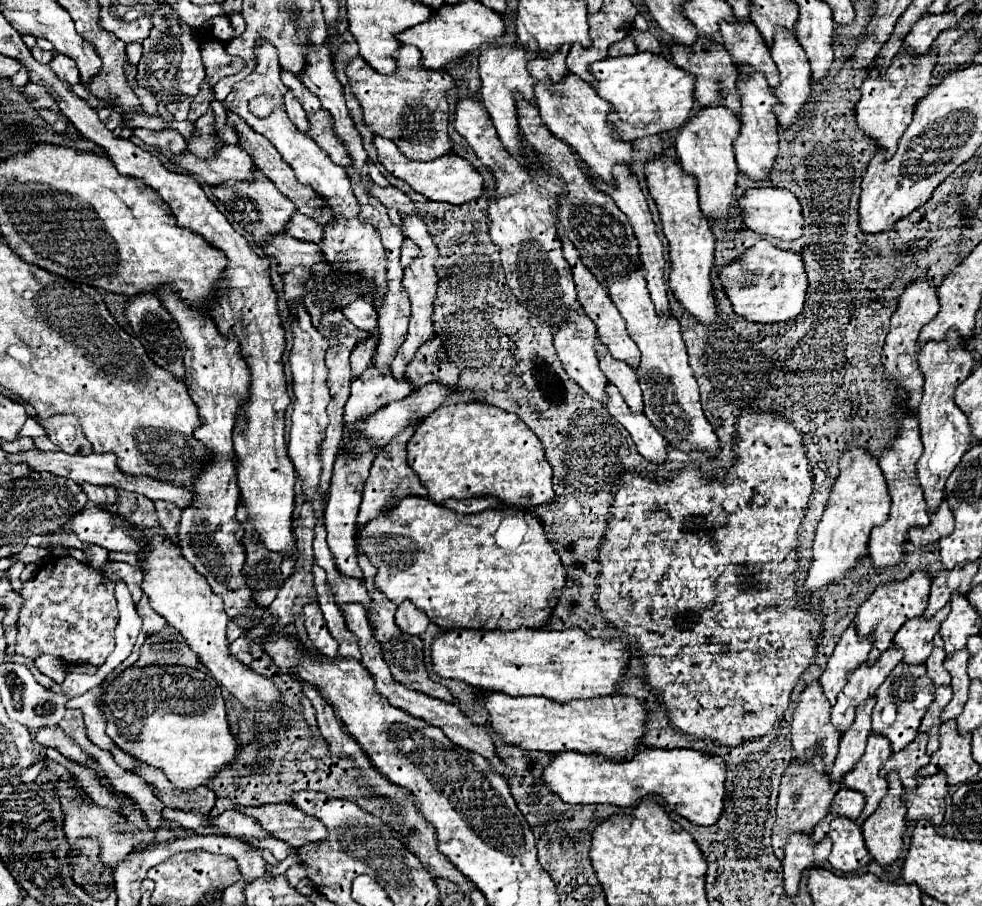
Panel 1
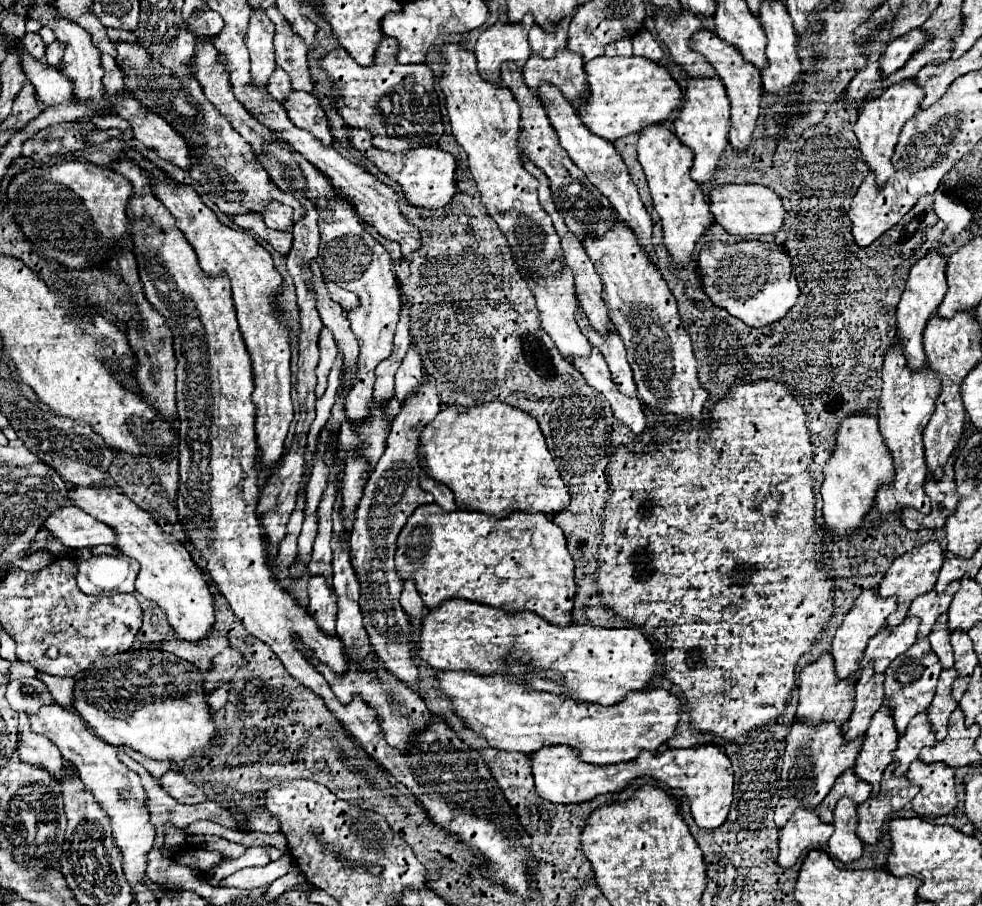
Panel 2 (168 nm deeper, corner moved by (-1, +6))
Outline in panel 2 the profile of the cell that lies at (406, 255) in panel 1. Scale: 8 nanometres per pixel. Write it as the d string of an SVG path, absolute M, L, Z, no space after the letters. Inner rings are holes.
M371 230L371 234L375 234L377 238L379 238L379 242L385 246L387 252L389 252L392 259L399 259L401 257L401 247L398 242L389 241L388 239L384 238L383 236L379 236L375 230Z

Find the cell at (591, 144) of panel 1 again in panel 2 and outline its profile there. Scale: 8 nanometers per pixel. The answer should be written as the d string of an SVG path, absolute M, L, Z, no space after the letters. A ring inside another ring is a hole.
M563 50L559 58L551 60L531 56L527 60L527 66L523 68L523 78L529 90L539 96L541 82L549 82L561 90L561 94L573 108L589 96L585 76L587 74L583 70L583 60L579 58L579 54L571 54L569 50Z

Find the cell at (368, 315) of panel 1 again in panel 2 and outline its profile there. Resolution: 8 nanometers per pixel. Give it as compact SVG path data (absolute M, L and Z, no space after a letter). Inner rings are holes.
M327 282L327 288L331 292L331 298L335 302L339 302L345 312L351 312L351 310L355 310L359 306L359 296L357 294L351 294L351 292L339 288L335 282Z

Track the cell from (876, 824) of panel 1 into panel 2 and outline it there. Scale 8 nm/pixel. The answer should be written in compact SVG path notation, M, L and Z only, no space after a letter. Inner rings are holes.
M895 762L889 764L883 774L881 792L857 808L859 814L857 832L865 844L877 844L885 820L893 816L895 810L901 810L907 802L911 802L913 796L919 792L915 784L907 782L905 776L895 776L893 770L895 770Z

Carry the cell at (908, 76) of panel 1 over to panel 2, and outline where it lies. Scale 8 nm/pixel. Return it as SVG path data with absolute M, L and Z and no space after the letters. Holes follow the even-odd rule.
M915 78L897 82L893 86L889 86L887 90L883 90L883 94L879 98L867 98L867 102L863 102L861 114L853 126L853 132L859 140L859 148L861 154L865 158L865 162L869 164L869 168L875 172L877 176L877 184L883 186L891 174L893 174L893 166L891 166L891 156L899 138L899 132L903 128L903 124L915 116L915 112L919 110L919 104L923 100L925 92L923 88L917 84Z

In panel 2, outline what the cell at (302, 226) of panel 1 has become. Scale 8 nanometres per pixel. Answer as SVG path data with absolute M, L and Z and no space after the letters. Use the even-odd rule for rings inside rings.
M271 202L271 210L267 210L267 214L263 214L263 220L273 230L291 232L293 230L293 208L283 206L279 202Z

